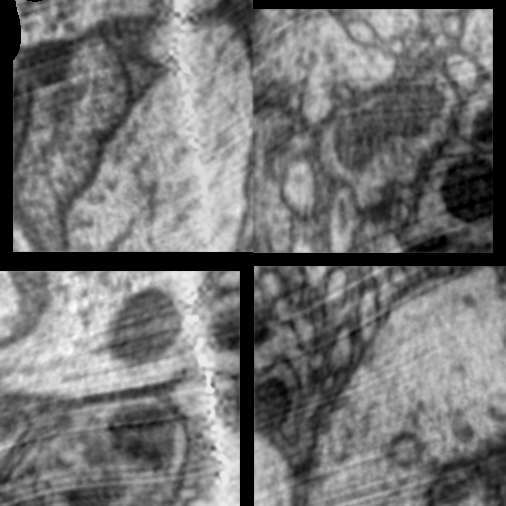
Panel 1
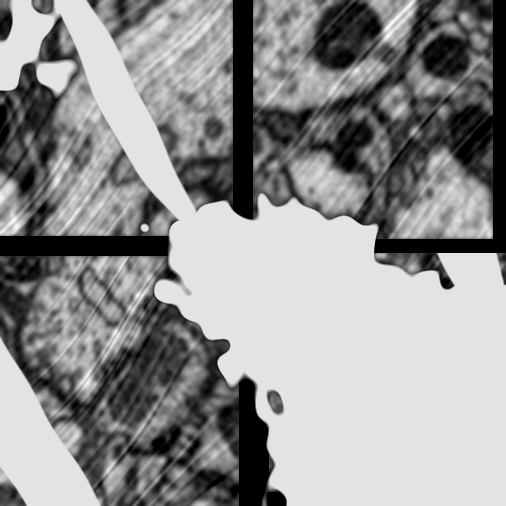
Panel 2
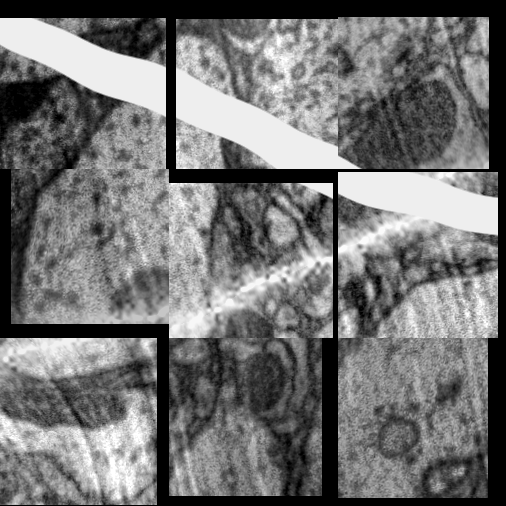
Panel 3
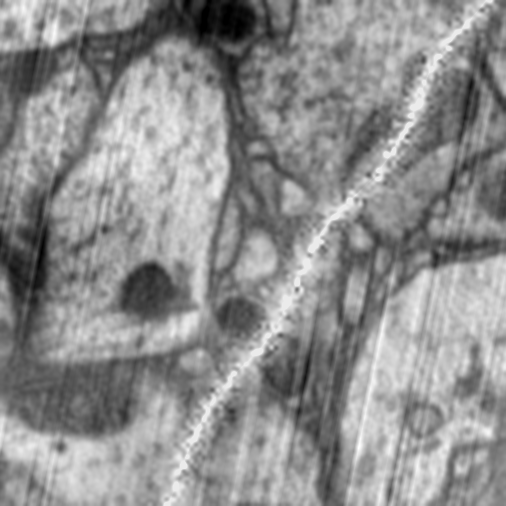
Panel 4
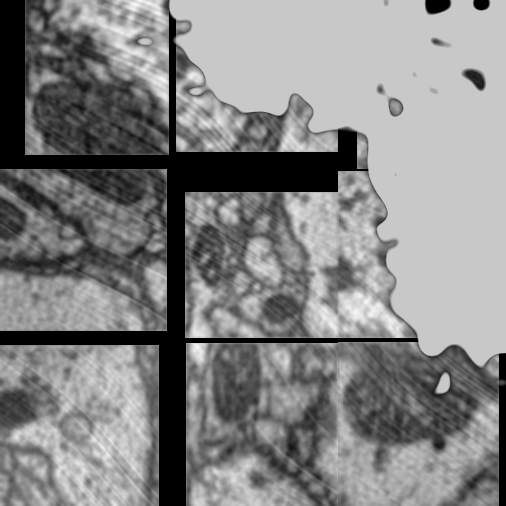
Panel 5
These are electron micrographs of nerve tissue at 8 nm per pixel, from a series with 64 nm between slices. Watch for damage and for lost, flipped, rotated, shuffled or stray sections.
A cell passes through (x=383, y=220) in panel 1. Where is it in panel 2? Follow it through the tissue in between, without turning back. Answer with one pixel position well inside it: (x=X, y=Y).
(x=178, y=472)

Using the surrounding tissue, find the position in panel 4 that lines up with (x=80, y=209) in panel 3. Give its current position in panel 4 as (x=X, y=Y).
(x=84, y=213)

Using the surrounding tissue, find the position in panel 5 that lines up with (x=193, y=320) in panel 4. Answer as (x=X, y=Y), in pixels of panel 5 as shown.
(x=325, y=315)

